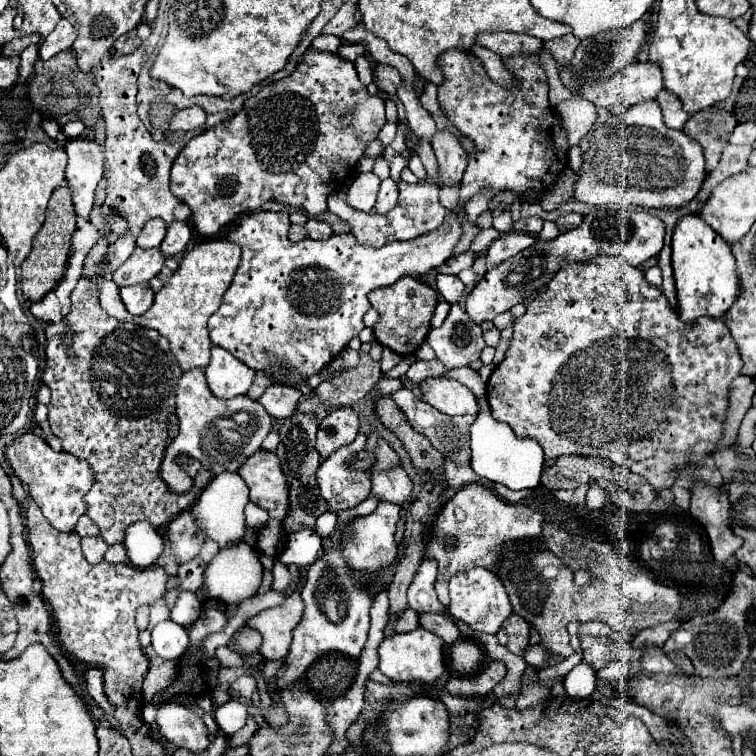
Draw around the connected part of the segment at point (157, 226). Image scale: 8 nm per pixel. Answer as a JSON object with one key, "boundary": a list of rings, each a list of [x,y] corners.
{"boundary":[[[152,218],[144,224],[142,232],[138,234],[138,240],[136,240],[136,246],[138,248],[158,248],[160,242],[164,240],[164,234],[166,234],[166,224],[164,220],[160,218]]]}

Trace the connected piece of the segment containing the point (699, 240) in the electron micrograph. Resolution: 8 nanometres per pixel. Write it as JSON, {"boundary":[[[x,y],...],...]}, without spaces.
{"boundary":[[[684,216],[672,236],[672,272],[678,298],[678,318],[686,324],[696,324],[698,318],[722,318],[740,296],[740,274],[730,244],[720,234],[712,232],[700,216]]]}

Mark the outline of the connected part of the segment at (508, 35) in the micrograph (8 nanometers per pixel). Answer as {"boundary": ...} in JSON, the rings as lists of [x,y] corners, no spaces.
{"boundary":[[[484,32],[476,36],[480,46],[490,48],[502,58],[514,54],[538,54],[542,48],[542,40],[528,34],[514,34],[514,32]]]}

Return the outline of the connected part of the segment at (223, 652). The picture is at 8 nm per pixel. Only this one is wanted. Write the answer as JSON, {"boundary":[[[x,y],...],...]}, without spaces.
{"boundary":[[[228,646],[219,647],[216,650],[215,656],[224,668],[239,668],[244,666],[243,659]]]}

